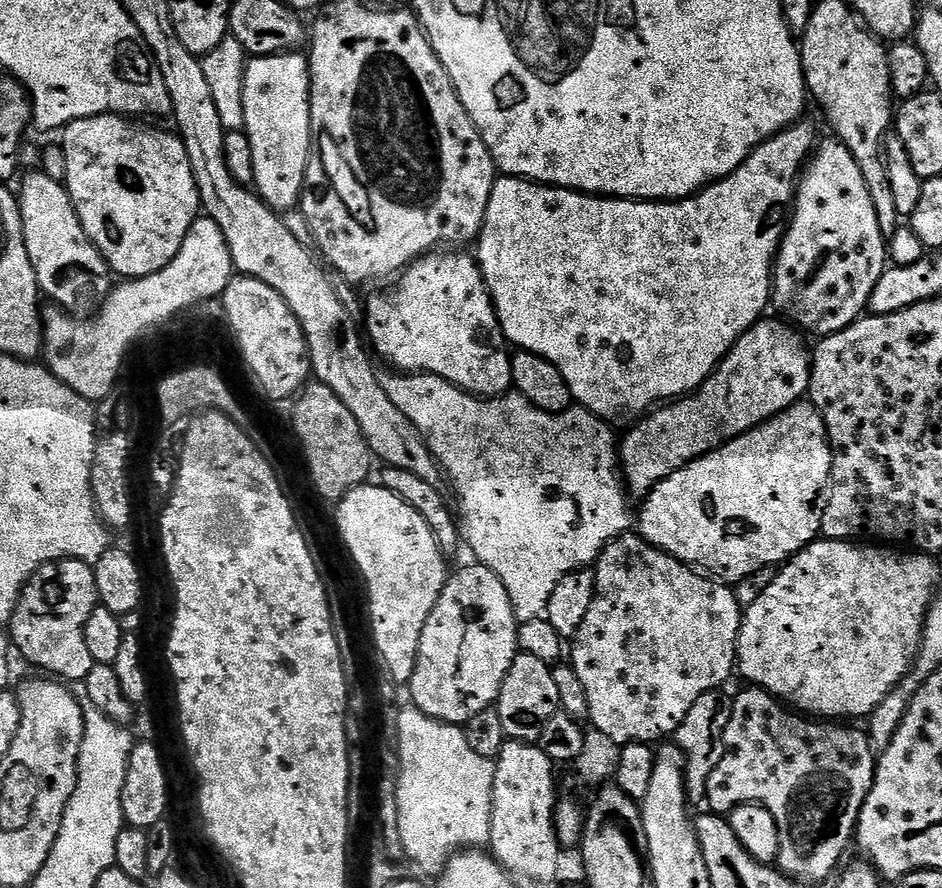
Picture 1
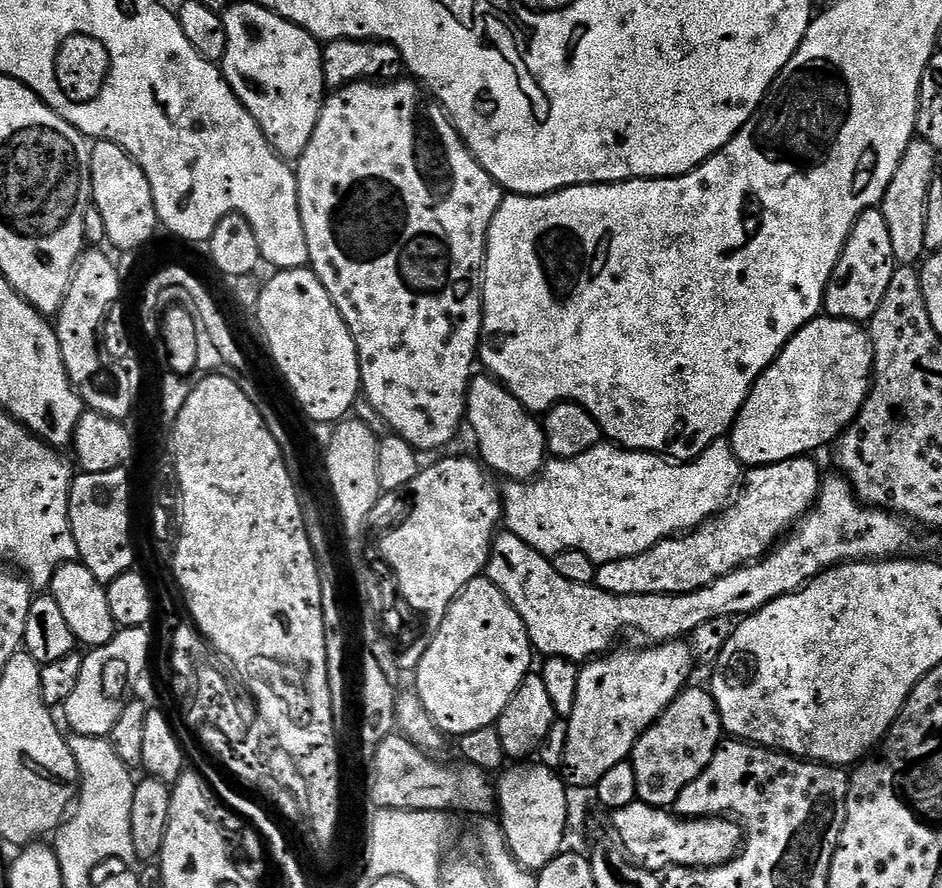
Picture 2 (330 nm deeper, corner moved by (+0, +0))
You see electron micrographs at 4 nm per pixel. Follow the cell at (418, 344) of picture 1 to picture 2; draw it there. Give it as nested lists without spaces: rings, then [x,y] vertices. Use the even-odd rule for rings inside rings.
[[[473,375],[472,382],[468,385],[466,413],[467,427],[472,427],[476,444],[480,447],[479,459],[485,468],[493,473],[501,472],[508,476],[504,478],[509,481],[532,480],[542,471],[549,455],[544,425],[495,376],[483,375]]]

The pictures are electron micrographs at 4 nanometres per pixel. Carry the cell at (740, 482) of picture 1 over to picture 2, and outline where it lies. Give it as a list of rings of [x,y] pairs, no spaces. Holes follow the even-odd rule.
[[[799,456],[761,468],[748,468],[743,473],[734,502],[719,516],[679,538],[658,542],[642,554],[599,565],[594,581],[596,587],[619,596],[682,594],[710,586],[710,582],[745,564],[755,564],[768,555],[781,537],[820,499],[822,475],[812,460],[815,459]]]

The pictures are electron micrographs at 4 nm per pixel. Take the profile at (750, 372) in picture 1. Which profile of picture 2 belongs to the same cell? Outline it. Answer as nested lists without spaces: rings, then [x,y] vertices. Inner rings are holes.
[[[821,314],[811,320],[778,354],[776,361],[754,382],[738,418],[732,424],[730,443],[736,459],[748,468],[761,468],[816,454],[823,444],[835,445],[862,410],[872,389],[872,339],[857,321]]]

